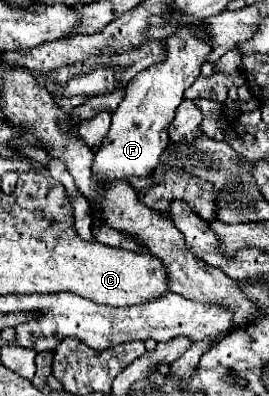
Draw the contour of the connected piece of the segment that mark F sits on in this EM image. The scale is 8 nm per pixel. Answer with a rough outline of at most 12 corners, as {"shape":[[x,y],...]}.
{"shape":[[194,24],[140,72],[92,164],[96,182],[148,176],[210,44]]}

